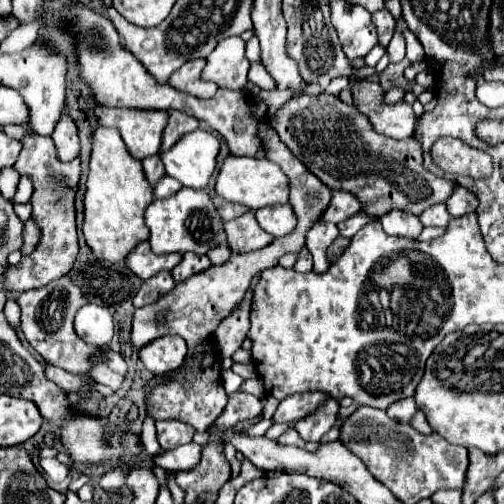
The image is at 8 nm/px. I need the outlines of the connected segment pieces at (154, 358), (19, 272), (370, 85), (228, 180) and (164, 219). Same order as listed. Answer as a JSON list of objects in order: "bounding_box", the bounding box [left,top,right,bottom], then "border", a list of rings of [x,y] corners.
[{"bounding_box":[139,336,187,374],"border":[[[161,336],[139,352],[141,362],[153,374],[177,370],[183,364],[185,356],[187,356],[187,344],[179,336]]]},{"bounding_box":[5,134,81,292],"border":[[[31,134],[23,142],[23,150],[15,166],[35,166],[41,168],[41,176],[35,178],[35,192],[31,196],[33,202],[33,218],[41,226],[41,242],[35,252],[23,256],[19,266],[11,266],[5,274],[5,288],[9,292],[25,292],[31,288],[45,286],[69,272],[73,268],[73,260],[79,252],[77,240],[77,224],[75,224],[75,194],[81,178],[81,160],[75,158],[71,162],[61,162],[55,152],[55,144],[49,138]]]},{"bounding_box":[349,76,415,140],"border":[[[349,76],[349,82],[353,84],[353,100],[357,110],[373,122],[373,130],[381,136],[405,140],[413,136],[415,132],[415,114],[411,104],[397,102],[397,104],[385,104],[383,96],[385,90],[379,82],[367,82],[357,76]]]},{"bounding_box":[215,156,289,210],"border":[[[229,156],[221,166],[215,190],[225,200],[245,204],[251,210],[259,210],[271,204],[287,204],[289,200],[289,180],[283,174],[283,170],[269,160],[259,160],[249,156]]]},{"bounding_box":[145,188,225,254],"border":[[[181,188],[177,194],[165,200],[153,200],[153,204],[145,212],[145,222],[151,230],[149,244],[155,254],[169,254],[169,252],[193,252],[193,254],[207,254],[209,250],[217,248],[225,242],[225,228],[223,220],[217,214],[209,194],[205,190]]]}]

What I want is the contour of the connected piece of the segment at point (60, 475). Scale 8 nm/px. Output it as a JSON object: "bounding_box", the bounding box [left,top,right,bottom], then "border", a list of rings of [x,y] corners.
{"bounding_box":[41,458,69,482],"border":[[[43,458],[41,460],[41,468],[45,470],[45,474],[53,482],[63,482],[69,476],[69,468],[65,464],[61,464],[57,458]]]}

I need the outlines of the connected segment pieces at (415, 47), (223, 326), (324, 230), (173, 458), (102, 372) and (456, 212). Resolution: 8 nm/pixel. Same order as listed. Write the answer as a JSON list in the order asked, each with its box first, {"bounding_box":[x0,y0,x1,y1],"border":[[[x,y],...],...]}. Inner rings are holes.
[{"bounding_box":[397,22,425,62],"border":[[[397,22],[397,26],[403,30],[403,34],[405,34],[405,42],[407,42],[407,58],[409,58],[409,62],[419,62],[419,60],[423,60],[425,58],[425,52],[423,52],[423,48],[421,48],[421,42],[417,40],[417,36],[405,26],[405,22]]]},{"bounding_box":[215,292,253,356],"border":[[[247,292],[243,304],[219,324],[219,328],[215,332],[215,340],[217,340],[217,350],[221,352],[221,356],[231,356],[237,348],[241,348],[247,328],[249,328],[251,298],[253,298],[253,294]]]},{"bounding_box":[305,224,339,274],"border":[[[317,224],[305,238],[305,248],[313,256],[313,272],[323,274],[329,268],[325,250],[331,246],[331,242],[339,236],[339,230],[335,224]]]},{"bounding_box":[153,442,203,472],"border":[[[189,442],[185,446],[179,446],[179,448],[171,450],[171,452],[163,452],[153,462],[163,470],[181,472],[181,470],[193,468],[201,460],[201,450],[203,450],[203,446],[197,446],[197,444]]]},{"bounding_box":[92,365,124,391],"border":[[[97,365],[92,368],[92,378],[100,384],[110,387],[113,391],[119,389],[122,385],[124,377],[103,365]]]},{"bounding_box":[445,186,479,218],"border":[[[455,186],[453,194],[449,196],[449,200],[445,200],[445,204],[447,204],[449,214],[451,214],[453,218],[459,218],[459,216],[463,216],[463,214],[475,212],[479,202],[477,202],[477,198],[475,198],[469,190],[465,190],[463,186]]]}]

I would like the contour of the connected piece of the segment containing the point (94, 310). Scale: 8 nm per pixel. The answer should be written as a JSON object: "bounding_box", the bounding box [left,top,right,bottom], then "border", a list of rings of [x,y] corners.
{"bounding_box":[75,304,113,346],"border":[[[87,304],[81,308],[75,316],[75,330],[79,338],[83,338],[87,344],[95,346],[107,346],[113,338],[113,318],[107,308],[97,304]]]}

